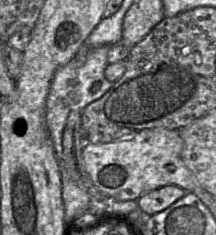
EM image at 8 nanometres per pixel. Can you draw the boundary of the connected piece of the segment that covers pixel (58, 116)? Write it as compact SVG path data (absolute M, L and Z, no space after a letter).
M84 42L72 60L59 68L53 76L46 100L46 123L59 165L63 162L62 137L69 113L72 110L81 112L88 104L100 99L113 84L104 75L109 64L109 48L104 45L89 49Z

